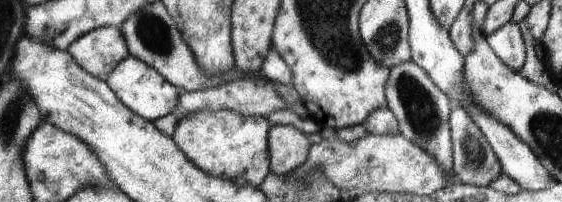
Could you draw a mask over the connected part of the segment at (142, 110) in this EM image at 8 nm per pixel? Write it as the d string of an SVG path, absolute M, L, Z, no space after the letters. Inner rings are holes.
M129 56L122 60L111 71L106 83L130 111L152 123L157 118L173 114L178 107L181 90L167 82L154 68L147 66L142 60L137 60L135 57Z

